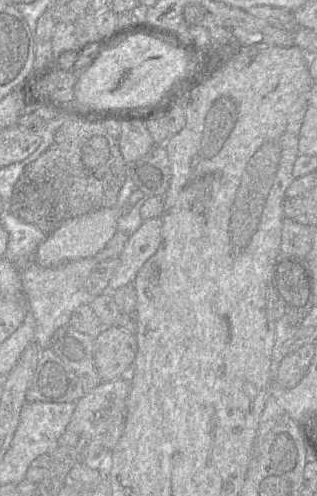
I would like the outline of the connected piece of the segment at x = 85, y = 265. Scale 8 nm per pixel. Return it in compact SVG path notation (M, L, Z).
M94 257L65 262L66 265L45 268L30 264L20 270L23 292L27 298L28 311L35 320L34 342L40 349L50 348L54 332L61 326L69 324L73 311L83 304L90 304L96 297L86 288L87 279L95 267L97 260Z

